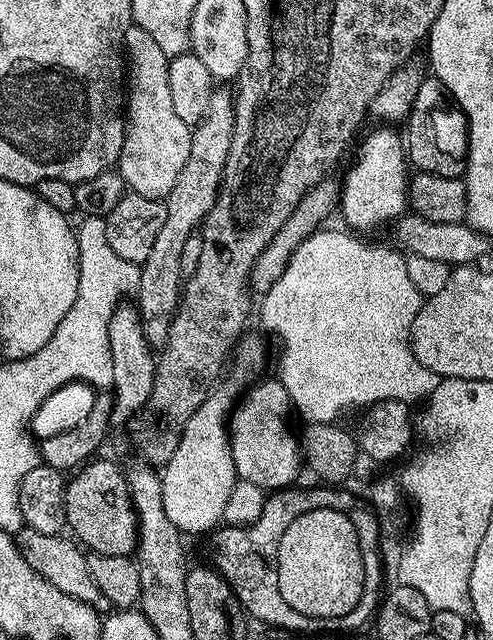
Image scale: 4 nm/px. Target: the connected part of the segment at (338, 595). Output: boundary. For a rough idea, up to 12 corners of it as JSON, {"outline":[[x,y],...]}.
{"outline":[[325,508],[281,535],[281,599],[329,623],[365,583],[350,516]]}

